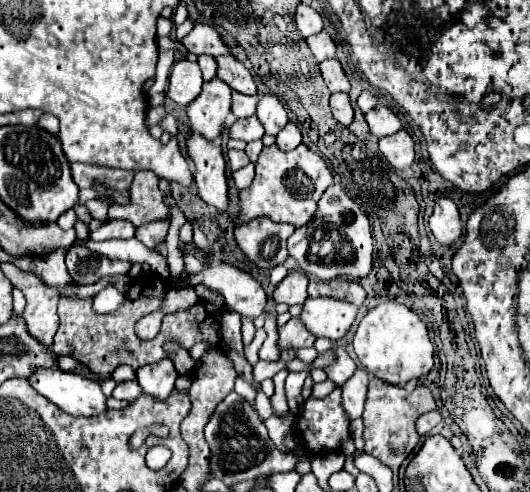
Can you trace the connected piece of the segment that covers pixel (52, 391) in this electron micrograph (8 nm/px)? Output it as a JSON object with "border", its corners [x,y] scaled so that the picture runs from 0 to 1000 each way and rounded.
{"border":[[[68,752],[53,772],[68,797],[136,846],[174,850],[200,837],[204,809],[181,772],[117,752]]]}

